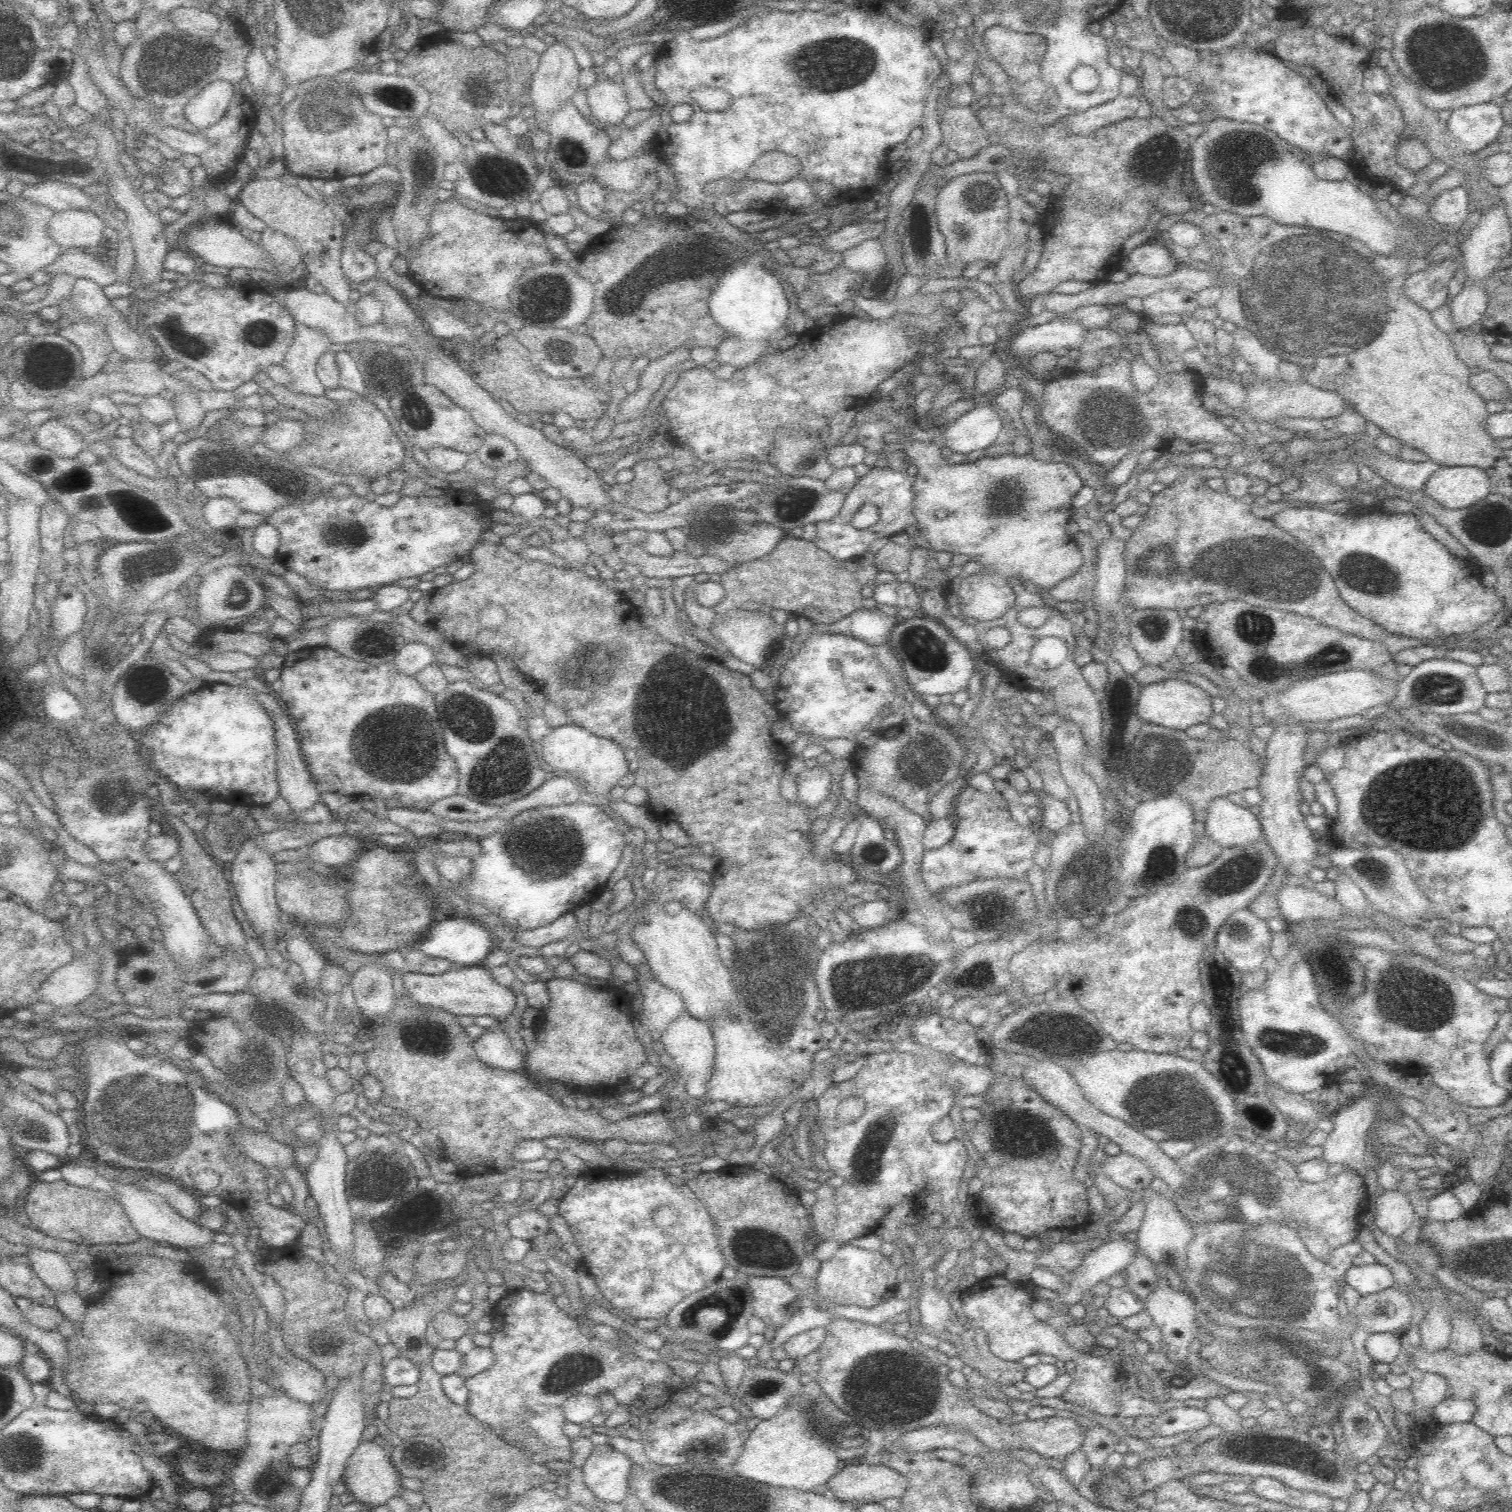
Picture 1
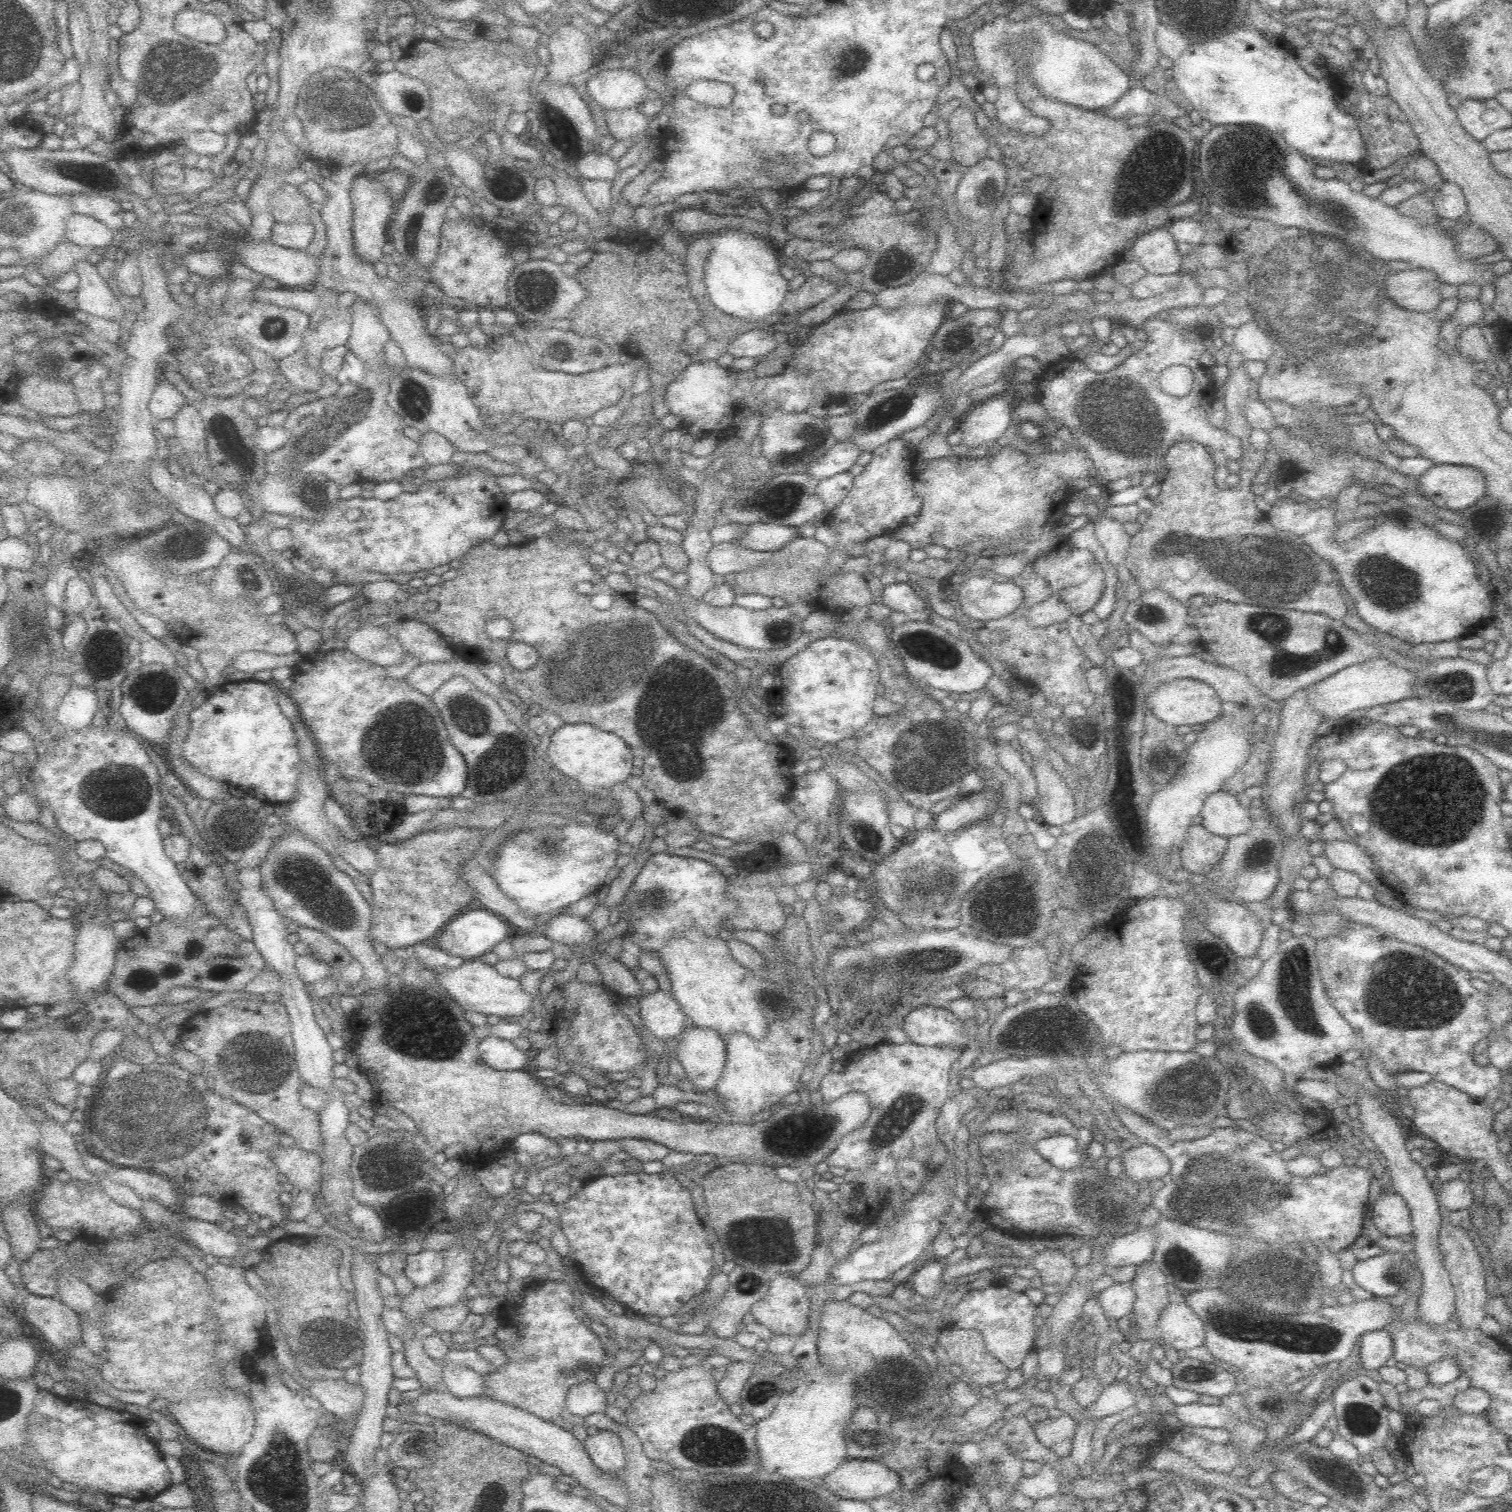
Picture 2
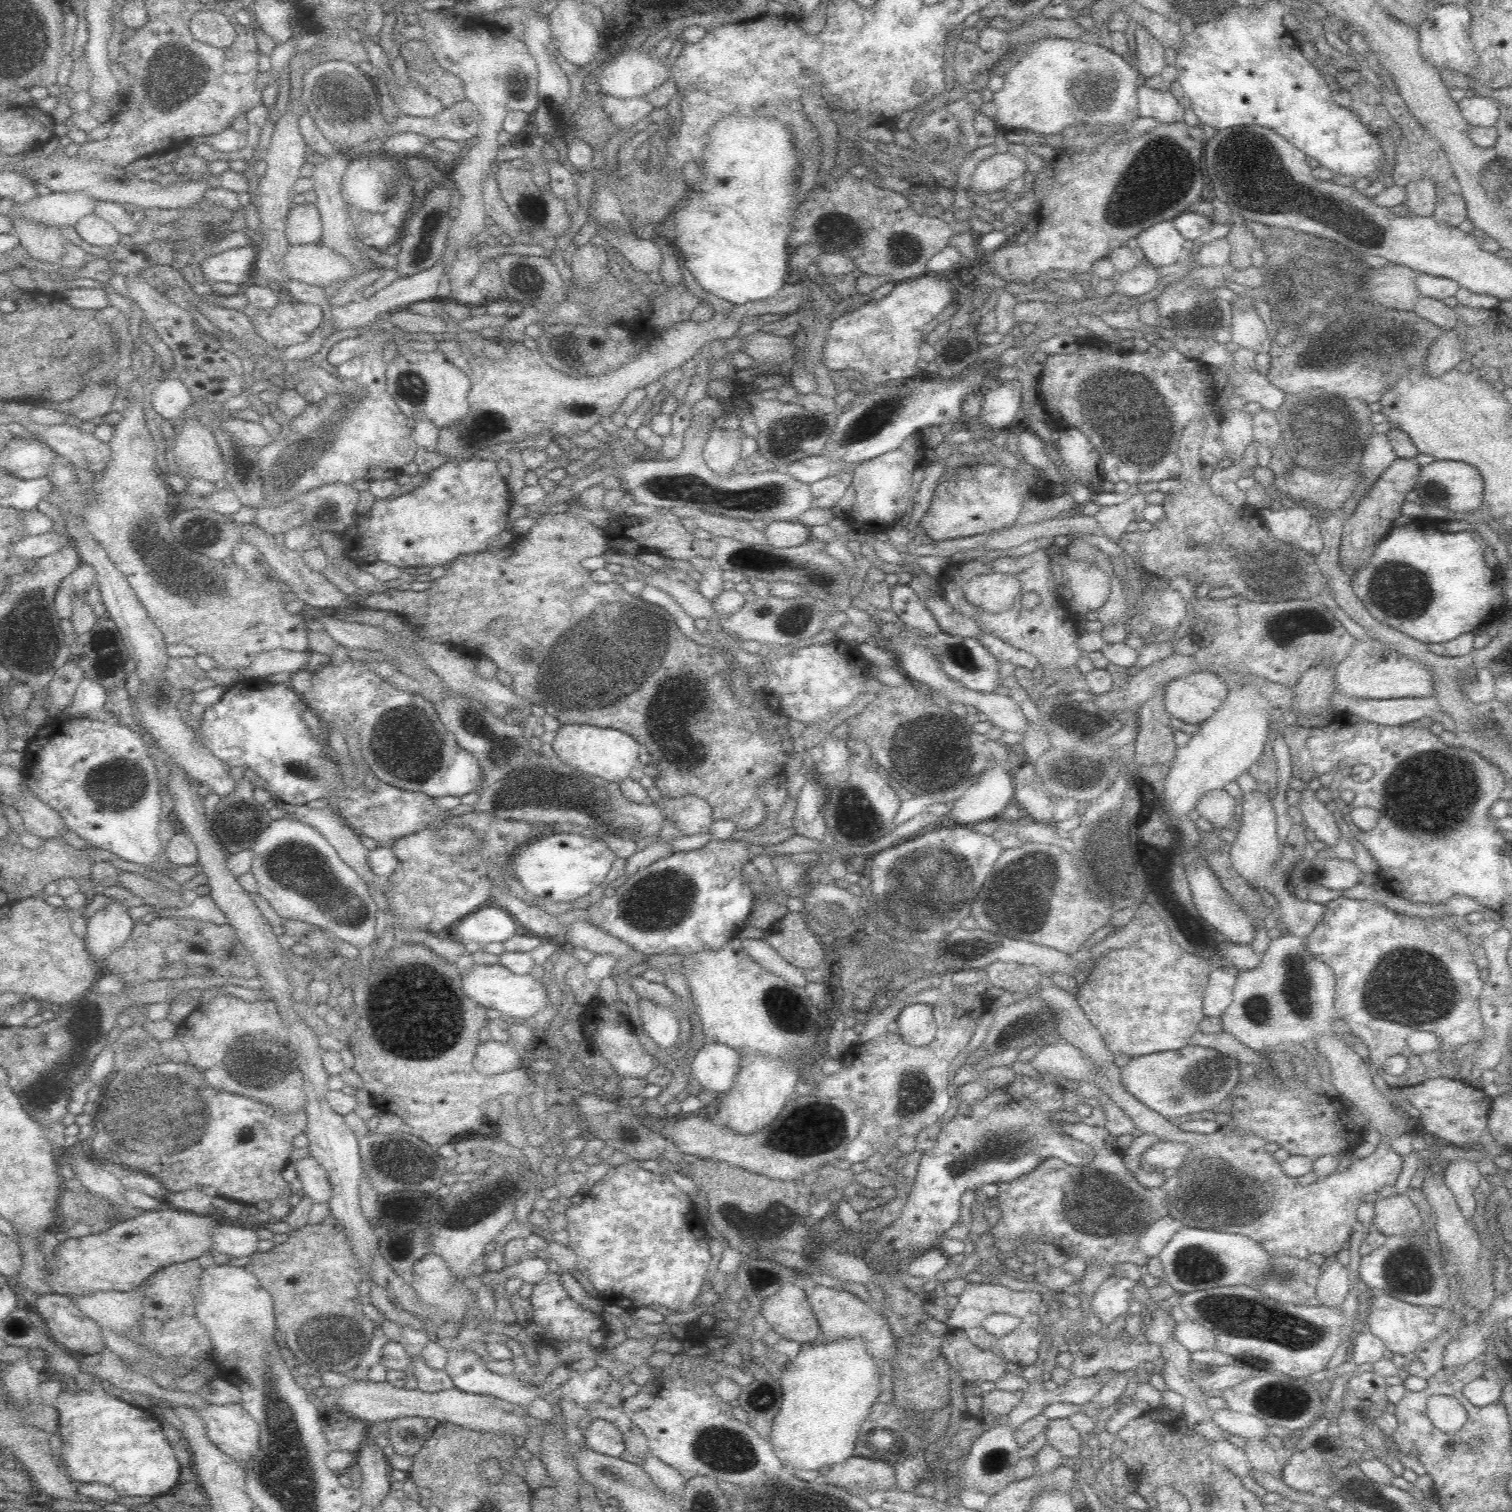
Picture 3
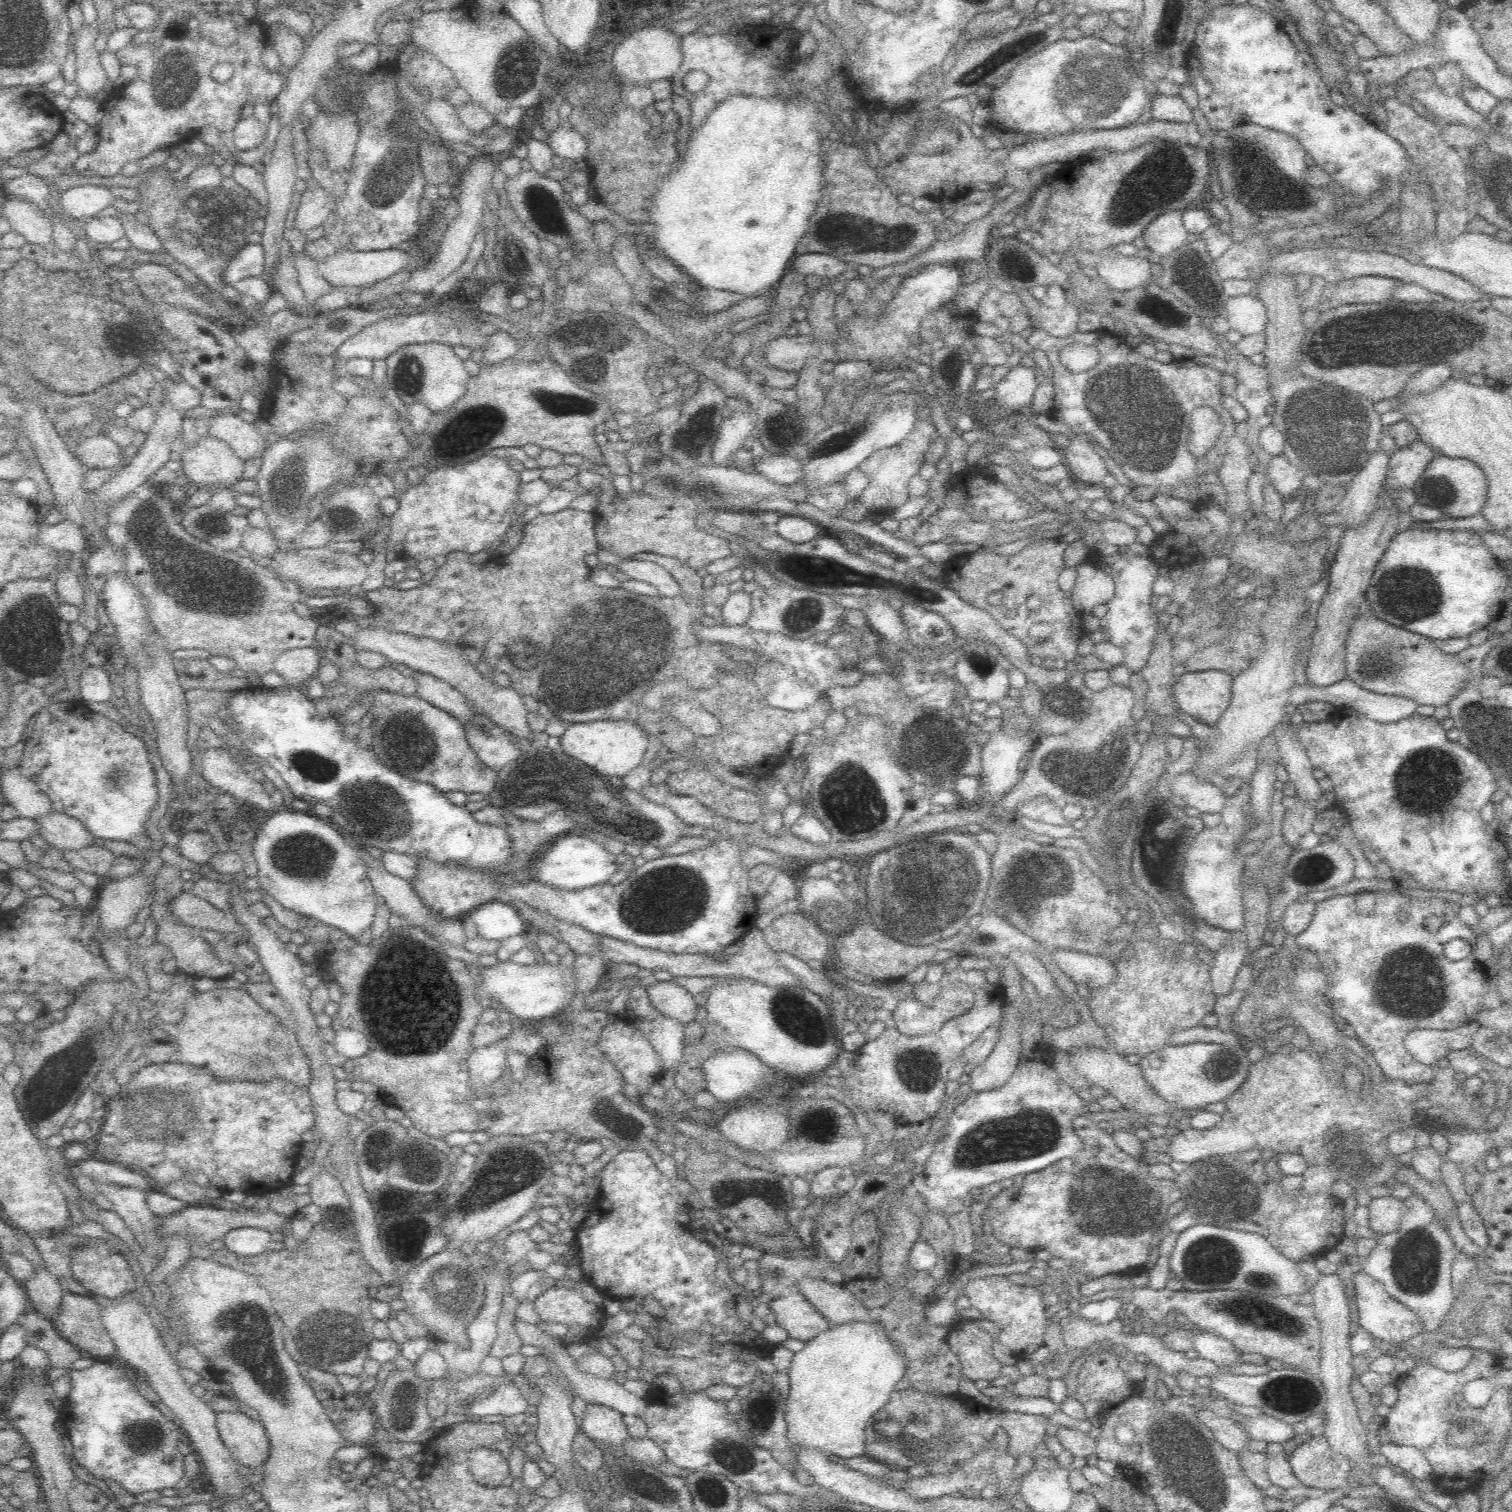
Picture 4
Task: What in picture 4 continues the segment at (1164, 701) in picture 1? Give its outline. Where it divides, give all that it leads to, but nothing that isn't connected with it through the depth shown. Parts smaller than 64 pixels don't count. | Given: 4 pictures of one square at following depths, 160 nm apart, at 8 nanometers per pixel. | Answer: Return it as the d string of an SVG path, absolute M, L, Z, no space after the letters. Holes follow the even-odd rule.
M1205 670L1181 674L1174 682L1172 700L1180 710L1192 719L1212 727L1221 720L1231 702L1233 678L1226 671Z

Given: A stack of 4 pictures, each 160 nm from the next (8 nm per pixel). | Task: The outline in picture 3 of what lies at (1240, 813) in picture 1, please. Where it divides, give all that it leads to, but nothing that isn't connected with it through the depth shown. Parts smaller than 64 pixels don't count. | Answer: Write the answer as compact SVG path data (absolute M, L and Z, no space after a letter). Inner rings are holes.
M1225 789L1207 792L1200 797L1194 808L1200 817L1212 824L1213 828L1220 829L1237 829L1240 809L1240 804Z

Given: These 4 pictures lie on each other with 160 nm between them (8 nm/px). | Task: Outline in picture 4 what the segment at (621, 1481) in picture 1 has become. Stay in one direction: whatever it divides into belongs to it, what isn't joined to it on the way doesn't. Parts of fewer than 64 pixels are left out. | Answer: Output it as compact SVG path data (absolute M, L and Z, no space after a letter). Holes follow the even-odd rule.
M588 1403L580 1429L594 1442L612 1447L629 1437L623 1414L604 1405Z

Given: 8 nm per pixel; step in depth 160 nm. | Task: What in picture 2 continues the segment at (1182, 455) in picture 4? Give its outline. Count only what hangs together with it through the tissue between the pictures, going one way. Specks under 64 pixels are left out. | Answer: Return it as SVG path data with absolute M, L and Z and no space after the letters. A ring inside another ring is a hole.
M1158 316L1150 318L1140 328L1143 343L1137 345L1133 353L1127 356L1121 364L1114 366L1105 374L1092 372L1086 367L1084 361L1075 358L1068 360L1072 356L1049 365L1046 364L1044 372L1033 384L1036 396L1044 405L1047 416L1068 427L1074 437L1078 436L1078 446L1088 451L1095 468L1096 478L1104 485L1118 478L1132 477L1138 472L1165 470L1164 454L1180 441L1196 441L1208 452L1220 450L1224 452L1229 461L1239 462L1243 456L1241 439L1230 434L1225 428L1214 427L1208 421L1208 406L1212 403L1219 387L1210 371L1200 364L1200 356L1206 351L1206 345L1184 336L1170 321L1159 319ZM1172 365L1184 365L1192 370L1193 387L1186 397L1178 398L1166 393L1162 394L1158 372Z

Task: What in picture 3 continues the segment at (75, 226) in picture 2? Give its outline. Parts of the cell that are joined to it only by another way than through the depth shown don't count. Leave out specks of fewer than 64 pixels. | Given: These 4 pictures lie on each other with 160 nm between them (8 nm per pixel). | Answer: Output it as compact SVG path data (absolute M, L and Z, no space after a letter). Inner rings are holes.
M93 212L86 214L81 222L72 228L84 241L92 246L103 248L109 253L121 238L121 235L106 220Z

